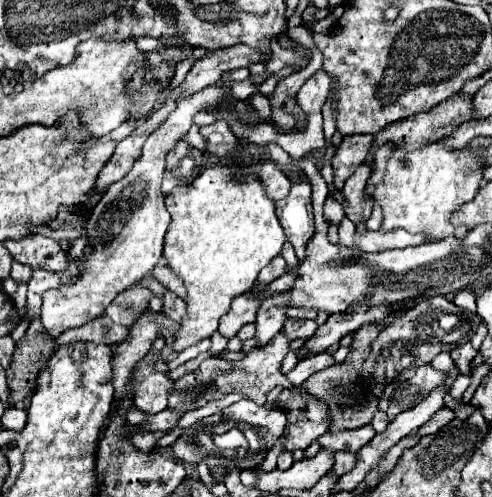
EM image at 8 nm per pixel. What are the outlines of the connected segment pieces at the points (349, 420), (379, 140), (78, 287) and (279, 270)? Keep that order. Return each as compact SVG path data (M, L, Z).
M364 326L360 330L356 330L354 340L350 344L350 354L346 356L346 360L342 364L334 364L328 370L320 370L316 374L312 374L306 382L302 382L298 386L298 390L302 390L308 396L314 396L316 400L324 400L324 404L328 404L330 408L330 416L332 416L332 428L328 428L328 432L338 432L338 430L356 430L362 428L366 424L372 422L372 416L378 412L378 398L364 398L362 386L360 386L360 368L366 360L366 356L370 354L370 344L376 340L378 336L378 326Z
M452 96L444 102L440 102L436 108L432 108L432 112L422 112L422 114L410 116L410 120L400 120L400 124L388 124L388 128L384 128L384 132L378 132L374 136L374 142L370 146L370 152L364 160L364 164L372 164L372 170L374 170L372 148L380 148L380 144L404 144L404 148L420 148L420 144L440 140L440 138L452 134L462 122L472 120L474 118L472 112L474 112L474 106L472 106L470 96Z
M214 84L188 98L180 98L178 108L152 136L148 136L142 156L134 162L134 168L126 174L126 178L112 184L104 198L94 206L92 214L88 214L88 238L94 252L84 258L86 272L82 272L82 278L74 286L44 292L40 320L48 336L58 338L64 330L80 328L82 324L98 318L120 292L144 278L160 262L164 236L172 221L160 190L167 154L176 146L180 136L188 132L194 114L208 108L212 110L220 100L224 100L224 96L226 88Z
M276 256L276 258L272 258L272 262L266 268L262 268L262 272L258 276L258 284L270 284L278 276L282 276L284 272L286 272L286 262L282 256Z

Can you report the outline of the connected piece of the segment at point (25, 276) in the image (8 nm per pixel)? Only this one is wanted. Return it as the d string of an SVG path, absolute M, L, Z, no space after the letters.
M12 262L12 272L10 272L10 276L18 282L18 284L28 284L30 282L30 278L32 278L32 268L28 268L28 266L20 266L20 262Z

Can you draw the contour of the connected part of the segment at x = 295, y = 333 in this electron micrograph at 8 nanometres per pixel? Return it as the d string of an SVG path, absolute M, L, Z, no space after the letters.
M284 320L284 328L280 332L284 332L284 336L288 336L288 340L296 340L296 338L302 338L302 340L308 340L314 330L318 328L318 324L314 320Z

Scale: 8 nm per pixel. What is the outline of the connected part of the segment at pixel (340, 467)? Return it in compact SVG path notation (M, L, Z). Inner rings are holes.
M334 452L334 468L332 472L340 472L340 476L348 470L352 470L356 464L356 454L350 452Z

